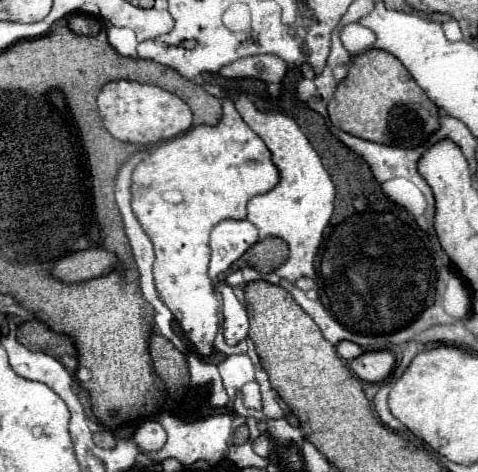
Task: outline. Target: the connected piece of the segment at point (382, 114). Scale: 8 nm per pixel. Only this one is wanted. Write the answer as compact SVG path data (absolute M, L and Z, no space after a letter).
M368 49L352 57L346 79L338 83L334 99L328 103L328 115L332 125L350 135L356 135L360 139L368 139L374 143L388 143L398 147L422 145L428 139L428 135L432 135L438 129L438 107L416 85L408 69L394 55L382 49Z

